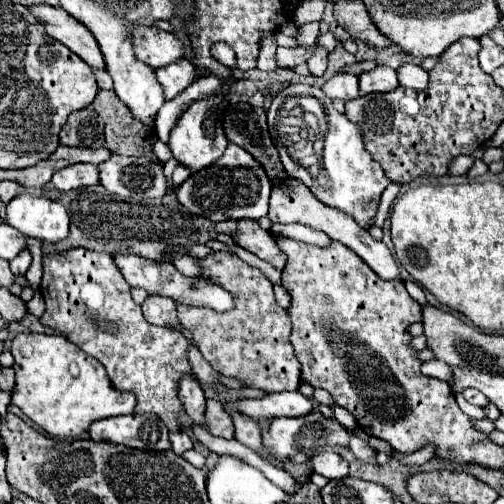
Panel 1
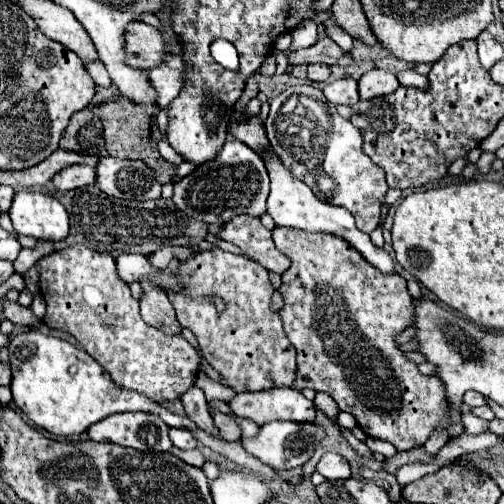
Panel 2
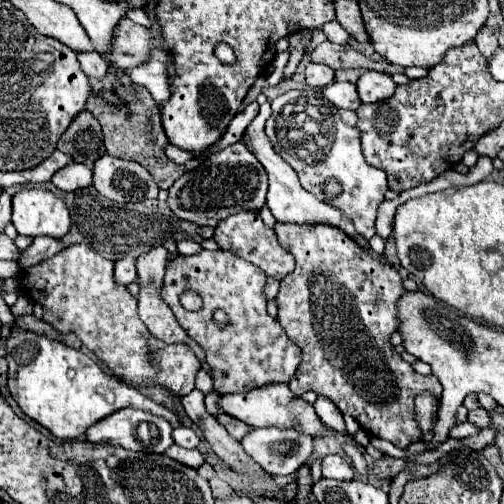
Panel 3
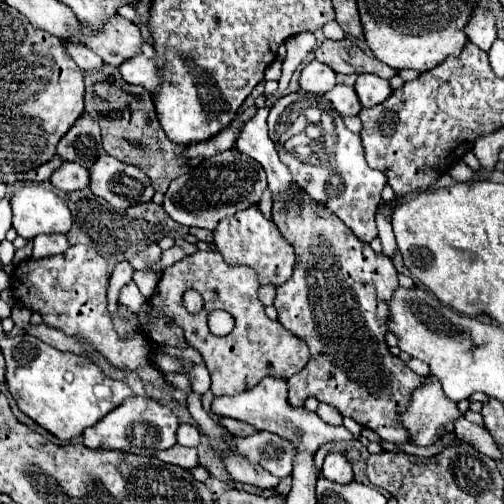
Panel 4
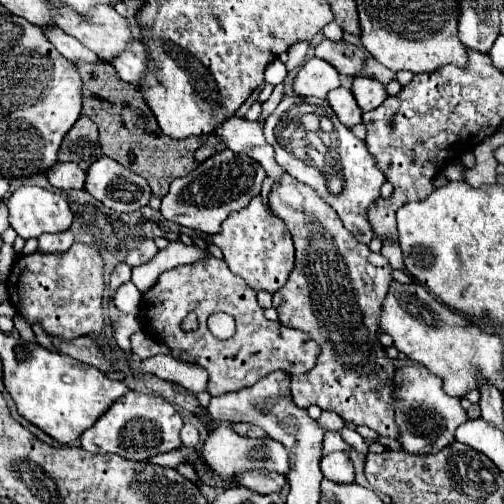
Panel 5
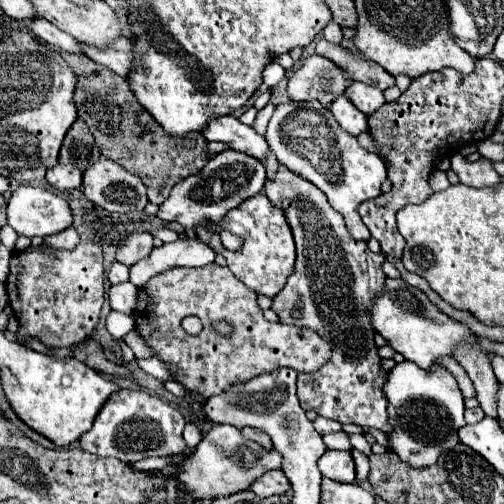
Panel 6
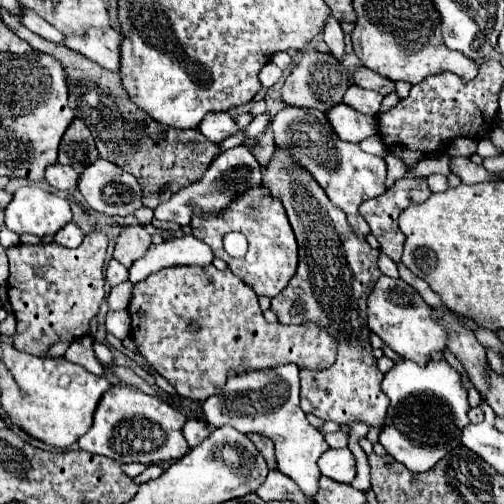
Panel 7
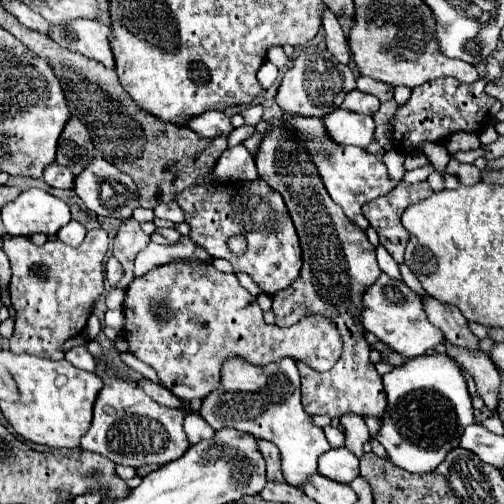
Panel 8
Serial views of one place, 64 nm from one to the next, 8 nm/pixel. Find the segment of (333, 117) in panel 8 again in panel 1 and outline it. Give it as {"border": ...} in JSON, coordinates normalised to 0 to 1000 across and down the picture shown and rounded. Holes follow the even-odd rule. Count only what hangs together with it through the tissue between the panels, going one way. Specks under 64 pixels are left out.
{"border":[[[667,147],[643,167],[643,187],[651,194],[675,194],[675,198],[698,198],[710,190],[710,151],[706,147]]]}

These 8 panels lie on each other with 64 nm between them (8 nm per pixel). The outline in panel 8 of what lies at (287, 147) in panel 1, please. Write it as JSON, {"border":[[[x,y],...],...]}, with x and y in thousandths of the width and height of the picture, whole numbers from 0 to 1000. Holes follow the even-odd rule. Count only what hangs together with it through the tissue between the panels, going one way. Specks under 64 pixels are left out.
{"border":[[[563,226],[560,234],[560,246],[571,250],[583,270],[591,274],[591,282],[603,290],[603,298],[611,298],[611,310],[619,317],[619,325],[627,329],[655,393],[683,417],[683,425],[718,456],[730,456],[730,437],[718,429],[718,409],[750,389],[762,389],[770,385],[782,365],[774,361],[770,353],[770,341],[766,341],[766,329],[758,321],[754,310],[742,310],[742,306],[730,306],[726,298],[718,294],[706,294],[706,290],[679,290],[679,286],[667,286],[647,254],[643,254],[643,238],[639,234],[611,234],[611,230],[587,230],[587,226]]]}

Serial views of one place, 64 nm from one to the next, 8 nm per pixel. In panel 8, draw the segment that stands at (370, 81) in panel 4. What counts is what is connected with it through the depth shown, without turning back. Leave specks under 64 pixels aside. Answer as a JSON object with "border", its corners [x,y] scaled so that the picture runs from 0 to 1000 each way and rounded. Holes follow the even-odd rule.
{"border":[[[694,179],[679,202],[679,214],[694,218],[694,222],[710,222],[710,226],[730,226],[738,230],[750,214],[754,214],[754,198],[746,198],[746,190],[734,190],[726,183],[714,179]]]}

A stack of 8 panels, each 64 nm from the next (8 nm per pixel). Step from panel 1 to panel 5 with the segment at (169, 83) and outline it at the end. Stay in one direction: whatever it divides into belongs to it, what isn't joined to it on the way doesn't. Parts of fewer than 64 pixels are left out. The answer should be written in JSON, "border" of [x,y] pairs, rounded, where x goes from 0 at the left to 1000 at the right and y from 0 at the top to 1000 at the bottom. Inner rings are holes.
{"border":[[[266,83],[250,103],[242,103],[234,115],[222,119],[222,131],[230,135],[234,151],[266,171],[278,171],[286,151],[294,147],[294,99],[282,83]]]}

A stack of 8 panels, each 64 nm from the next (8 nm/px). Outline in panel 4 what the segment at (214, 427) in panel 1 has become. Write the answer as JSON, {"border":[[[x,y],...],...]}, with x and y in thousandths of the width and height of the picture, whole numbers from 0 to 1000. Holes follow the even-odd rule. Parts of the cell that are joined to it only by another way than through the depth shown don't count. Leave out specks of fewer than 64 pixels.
{"border":[[[433,829],[433,833],[437,833],[437,841],[440,841],[456,861],[464,861],[464,865],[472,865],[472,869],[496,865],[496,861],[508,857],[508,849],[500,849],[496,841],[476,837],[476,833],[464,833],[464,829]]]}

